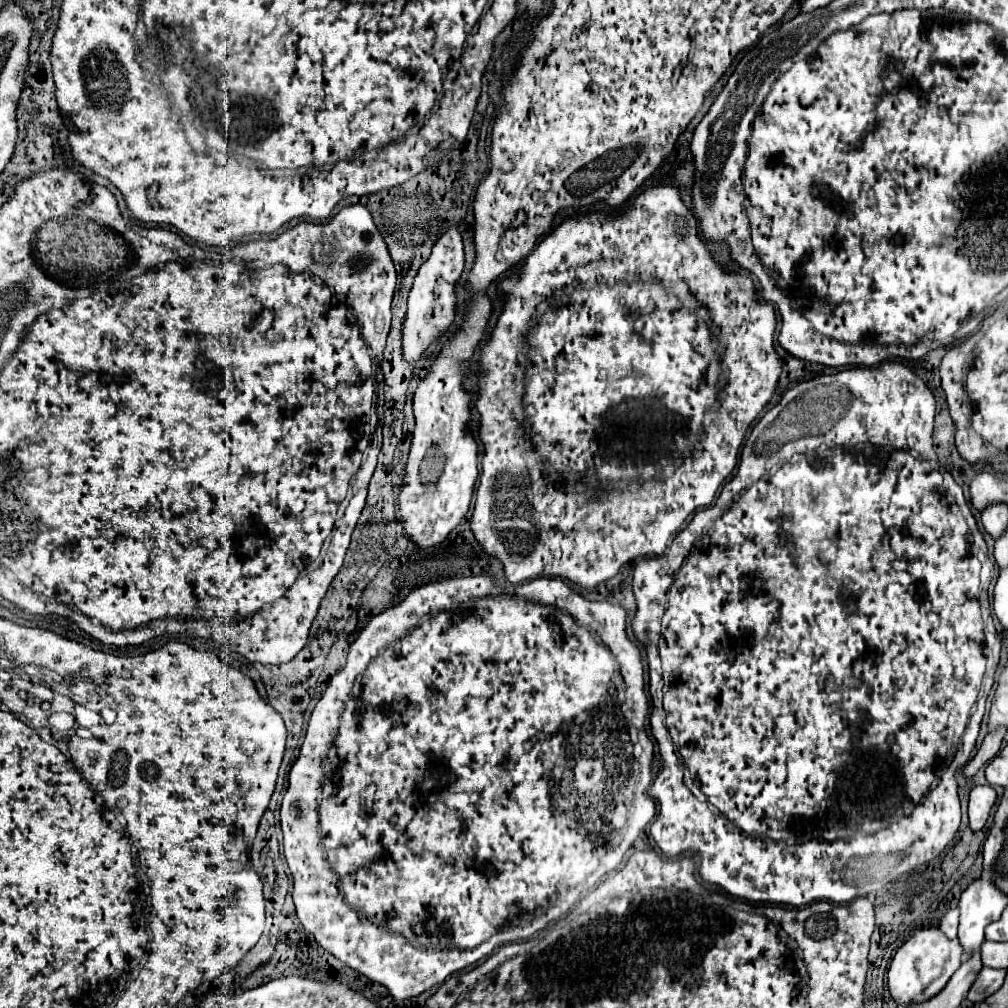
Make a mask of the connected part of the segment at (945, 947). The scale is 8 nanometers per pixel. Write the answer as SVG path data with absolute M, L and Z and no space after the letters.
M924 929L916 931L894 955L890 969L888 969L888 989L896 1005L918 1005L942 991L950 981L952 973L962 963L962 947L958 939L950 941L940 929Z

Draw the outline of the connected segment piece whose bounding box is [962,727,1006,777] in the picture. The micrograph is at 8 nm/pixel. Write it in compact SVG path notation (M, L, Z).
M996 727L994 731L990 731L990 733L984 737L984 741L982 741L982 745L980 745L976 757L962 769L962 773L964 773L966 777L976 775L976 771L978 771L980 767L984 767L992 757L996 757L996 753L1000 751L1000 743L1002 743L1002 739L1004 739L1004 733L1006 733L1006 727Z

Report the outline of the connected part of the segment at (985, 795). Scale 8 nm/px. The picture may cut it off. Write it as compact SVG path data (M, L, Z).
M978 785L970 791L970 805L968 805L968 817L970 817L970 829L980 831L988 817L990 811L996 803L996 791L990 785Z

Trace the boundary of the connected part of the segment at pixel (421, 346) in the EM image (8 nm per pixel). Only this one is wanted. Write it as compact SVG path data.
M450 225L448 231L434 243L430 257L422 263L414 287L408 297L408 313L402 329L402 345L404 345L404 359L414 363L426 353L428 345L442 335L450 323L454 321L454 305L456 305L456 281L460 279L464 271L464 247L462 247L462 235L458 225Z

